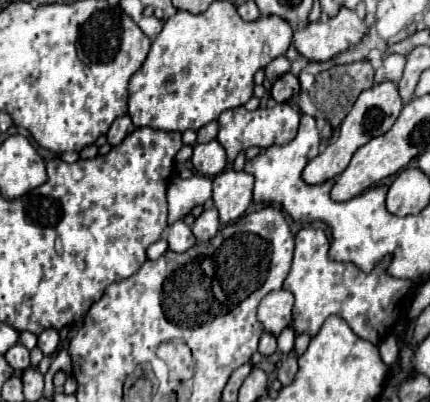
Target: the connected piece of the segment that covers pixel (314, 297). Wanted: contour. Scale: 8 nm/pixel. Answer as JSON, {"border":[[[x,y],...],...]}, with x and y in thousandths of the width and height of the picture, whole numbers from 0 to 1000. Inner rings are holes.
{"border":[[[698,570],[688,585],[688,624],[679,669],[660,699],[660,719],[679,724],[688,739],[679,813],[688,828],[716,828],[721,838],[740,828],[763,784],[795,789],[814,818],[860,848],[884,853],[912,828],[912,803],[926,794],[930,769],[940,764],[944,734],[958,729],[963,699],[916,694],[893,679],[898,649],[884,654],[860,684],[833,669],[819,654],[777,654],[763,644],[763,590],[749,570]]]}

